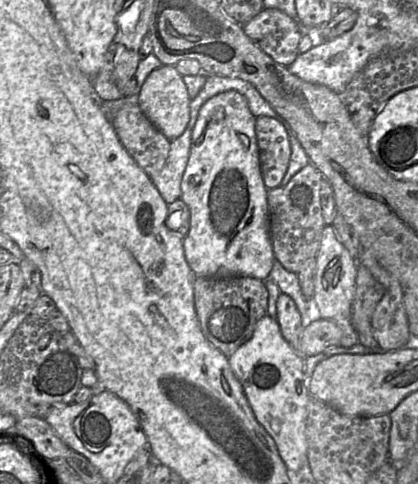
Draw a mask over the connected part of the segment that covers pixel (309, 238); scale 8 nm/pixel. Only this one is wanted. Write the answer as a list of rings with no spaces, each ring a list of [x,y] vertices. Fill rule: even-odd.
[[[311,163],[298,171],[286,186],[268,190],[269,232],[274,256],[287,270],[298,273],[303,264],[315,258],[325,227],[320,202],[321,172]]]

